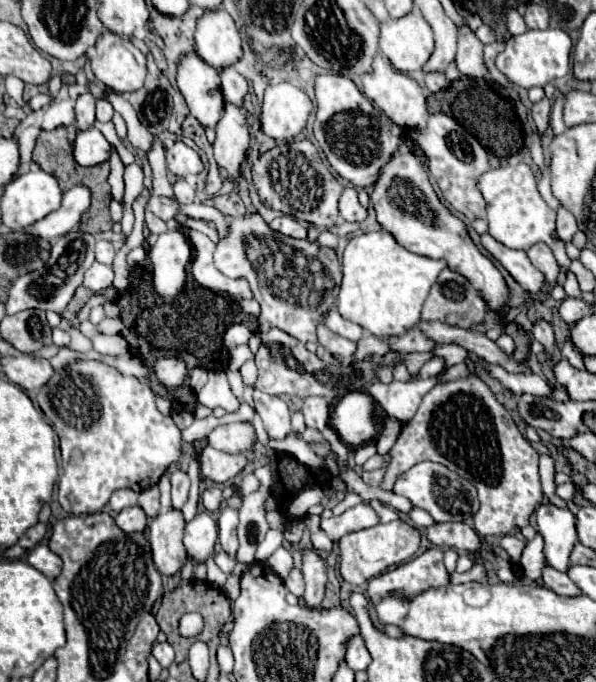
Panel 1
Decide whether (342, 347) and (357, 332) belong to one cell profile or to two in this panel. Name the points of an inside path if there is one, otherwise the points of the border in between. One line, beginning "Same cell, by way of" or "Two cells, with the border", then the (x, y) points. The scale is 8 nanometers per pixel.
Two cells, with the border (322, 320), (324, 324), (331, 331), (333, 331), (333, 333), (336, 333), (341, 337), (346, 337), (351, 341), (357, 342)

